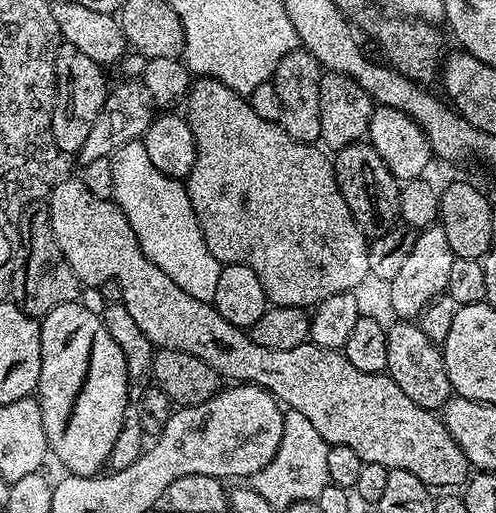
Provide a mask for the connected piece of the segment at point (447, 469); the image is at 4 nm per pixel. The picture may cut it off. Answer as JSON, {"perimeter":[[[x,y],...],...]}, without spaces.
{"perimeter":[[[81,178],[62,179],[59,183],[57,180],[51,186],[48,196],[48,213],[50,214],[52,233],[56,237],[56,245],[60,245],[60,253],[64,253],[64,261],[68,261],[72,273],[76,273],[79,284],[88,287],[101,287],[102,284],[115,279],[122,290],[121,303],[126,306],[128,313],[132,313],[132,321],[136,321],[136,326],[140,328],[140,333],[144,333],[144,337],[148,337],[148,341],[153,343],[155,348],[187,351],[188,353],[192,353],[192,357],[200,357],[200,361],[204,361],[204,365],[211,367],[223,380],[230,379],[226,381],[233,381],[235,384],[254,383],[258,387],[263,387],[266,391],[271,391],[279,404],[285,405],[287,408],[290,406],[292,410],[299,411],[302,414],[299,416],[305,422],[312,424],[316,429],[316,433],[320,433],[320,437],[324,437],[326,443],[331,445],[335,443],[348,445],[348,449],[354,450],[362,458],[363,463],[384,465],[390,468],[391,471],[404,469],[408,473],[412,473],[412,477],[420,477],[420,481],[424,481],[424,485],[431,489],[437,489],[437,487],[446,487],[442,489],[458,489],[467,482],[468,464],[464,457],[464,449],[460,449],[460,445],[454,440],[452,433],[448,433],[446,424],[442,422],[441,418],[435,412],[428,409],[420,409],[420,405],[416,405],[416,401],[411,401],[404,394],[404,389],[400,389],[400,385],[396,385],[396,381],[392,381],[389,375],[385,373],[380,375],[360,373],[360,369],[356,369],[356,365],[352,365],[352,361],[348,361],[342,351],[329,351],[309,341],[296,345],[296,349],[264,349],[260,345],[256,345],[256,341],[252,341],[249,334],[243,328],[224,321],[224,317],[220,317],[220,313],[214,308],[213,303],[205,303],[196,297],[188,297],[188,293],[184,293],[184,289],[180,289],[180,285],[176,285],[176,281],[172,281],[172,277],[168,277],[168,273],[164,273],[164,269],[152,265],[152,261],[148,261],[148,257],[144,257],[144,253],[140,249],[140,241],[136,241],[136,233],[132,233],[132,225],[128,225],[128,219],[124,217],[124,213],[119,209],[118,204],[113,199],[92,197],[92,193],[88,193],[88,185],[84,185]]]}

